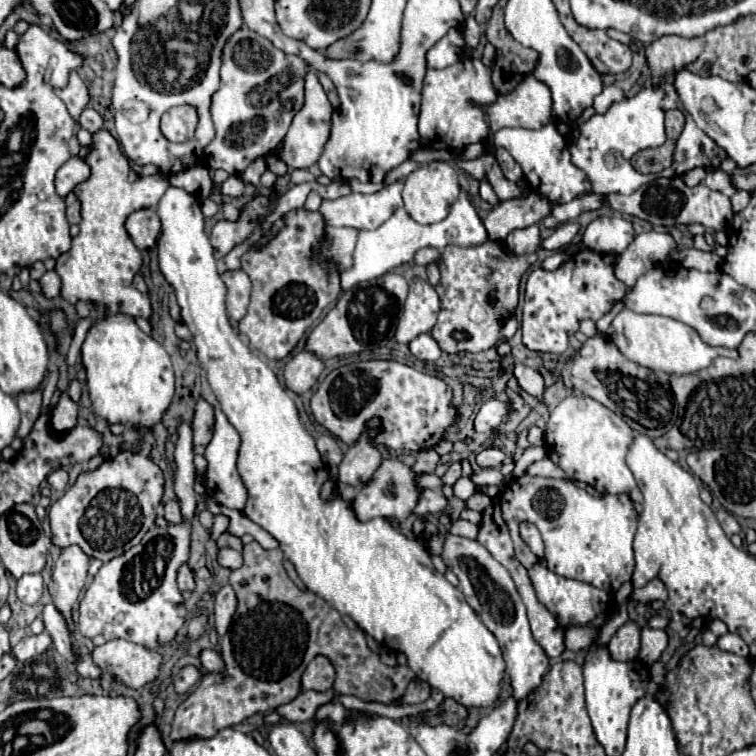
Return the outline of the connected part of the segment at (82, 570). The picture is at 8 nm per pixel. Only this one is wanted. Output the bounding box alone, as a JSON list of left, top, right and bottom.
[53,547,89,633]

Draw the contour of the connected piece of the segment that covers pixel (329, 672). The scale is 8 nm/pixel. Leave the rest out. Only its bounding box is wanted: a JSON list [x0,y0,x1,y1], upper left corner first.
[301,655,335,691]

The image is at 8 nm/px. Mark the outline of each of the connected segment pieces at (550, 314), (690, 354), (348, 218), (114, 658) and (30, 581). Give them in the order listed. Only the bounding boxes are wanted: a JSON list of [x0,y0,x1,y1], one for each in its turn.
[[521,249,623,353],[607,307,737,375],[319,181,403,229],[91,639,161,689],[17,573,43,605]]

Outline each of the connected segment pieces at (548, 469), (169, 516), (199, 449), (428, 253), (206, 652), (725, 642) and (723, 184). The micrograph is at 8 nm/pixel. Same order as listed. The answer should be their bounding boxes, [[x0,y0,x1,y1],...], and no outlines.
[[525,459,567,479],[163,501,181,523],[193,399,215,455],[415,247,441,267],[199,649,223,671],[717,633,749,657],[703,171,735,195]]

